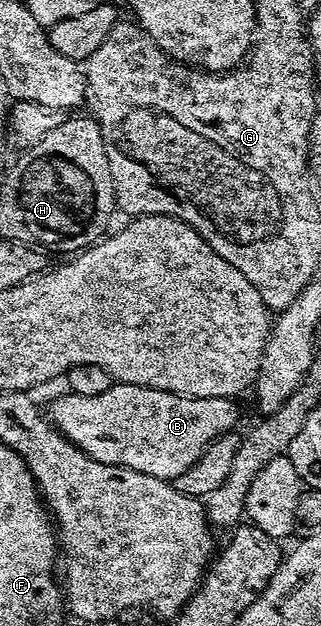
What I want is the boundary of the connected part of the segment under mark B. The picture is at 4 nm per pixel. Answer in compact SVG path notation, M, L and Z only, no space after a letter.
M117 382L111 383L104 394L65 395L51 402L48 419L80 451L101 464L140 470L140 474L152 474L152 478L171 482L184 474L215 438L231 431L238 420L238 408L234 405L237 403L228 396L177 396Z

